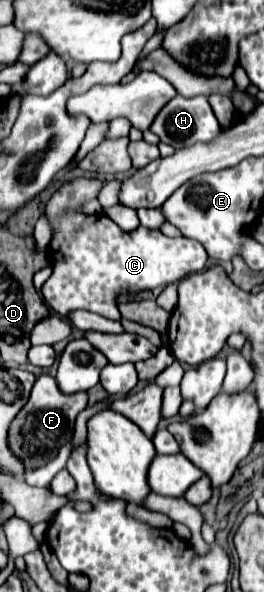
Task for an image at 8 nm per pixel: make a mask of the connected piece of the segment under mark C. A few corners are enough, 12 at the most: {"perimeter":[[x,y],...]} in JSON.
{"perimeter":[[103,184],[61,186],[51,310],[120,321],[119,292],[155,290],[205,270],[197,240],[81,214]]}

